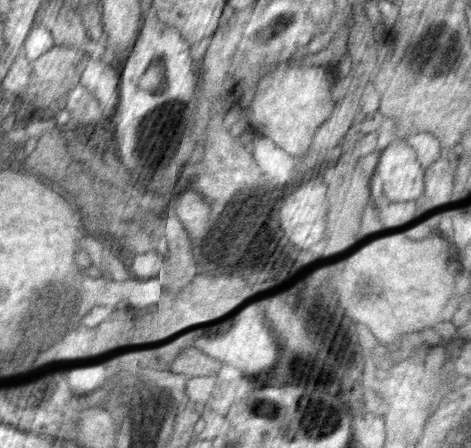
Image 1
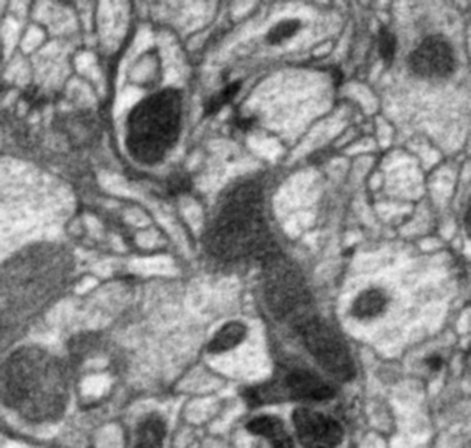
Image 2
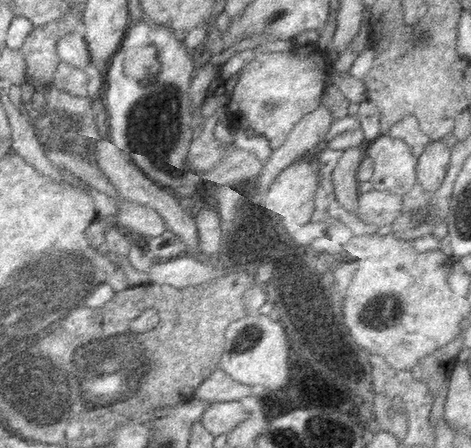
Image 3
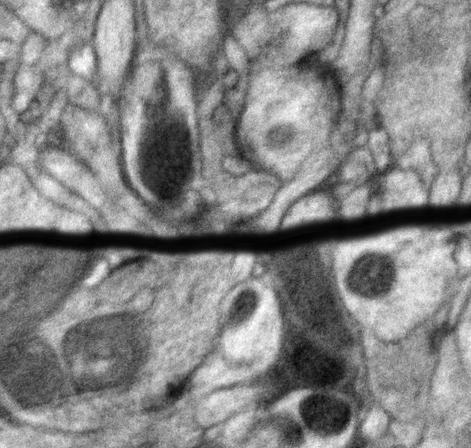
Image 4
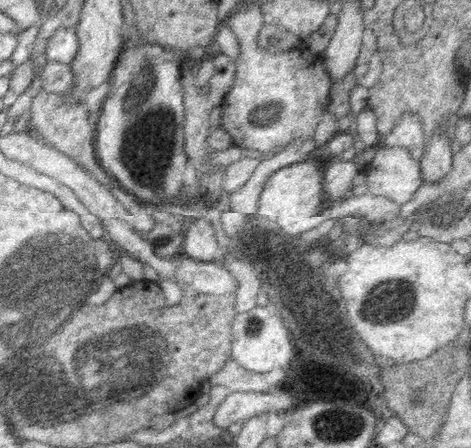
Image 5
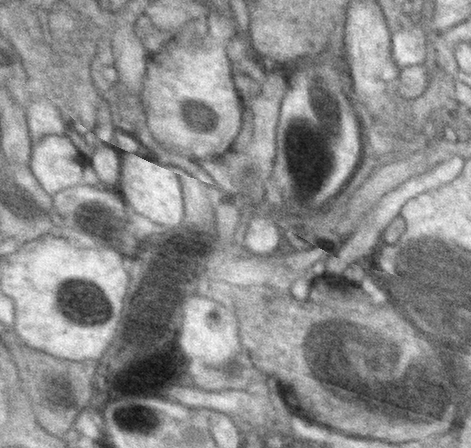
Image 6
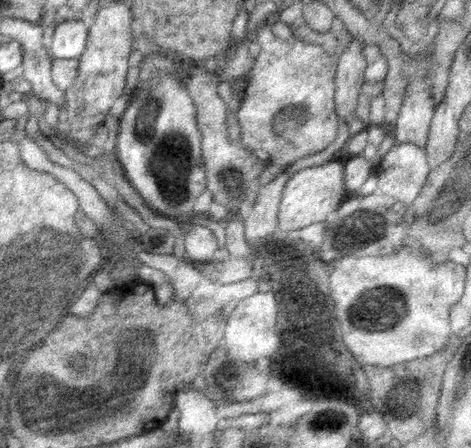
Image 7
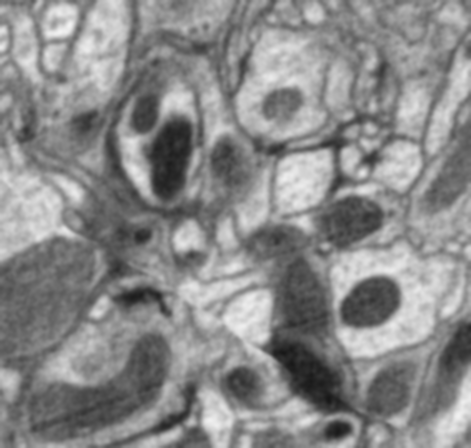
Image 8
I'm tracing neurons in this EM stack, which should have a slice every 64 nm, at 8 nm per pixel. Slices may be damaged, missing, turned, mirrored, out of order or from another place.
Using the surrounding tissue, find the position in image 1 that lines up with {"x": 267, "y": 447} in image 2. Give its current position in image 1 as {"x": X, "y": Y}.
{"x": 272, "y": 432}

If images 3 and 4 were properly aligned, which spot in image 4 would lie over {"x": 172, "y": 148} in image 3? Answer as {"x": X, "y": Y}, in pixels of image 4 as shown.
{"x": 182, "y": 179}

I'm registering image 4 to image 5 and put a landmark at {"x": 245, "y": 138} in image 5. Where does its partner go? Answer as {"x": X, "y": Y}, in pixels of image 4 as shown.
{"x": 262, "y": 163}

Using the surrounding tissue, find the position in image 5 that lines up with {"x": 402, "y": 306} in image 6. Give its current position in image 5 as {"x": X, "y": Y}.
{"x": 74, "y": 309}

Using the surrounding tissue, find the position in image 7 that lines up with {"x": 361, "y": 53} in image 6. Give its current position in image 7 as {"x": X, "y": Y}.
{"x": 118, "y": 47}

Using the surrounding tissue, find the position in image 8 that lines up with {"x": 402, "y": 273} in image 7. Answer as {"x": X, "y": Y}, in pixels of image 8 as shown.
{"x": 393, "y": 263}

